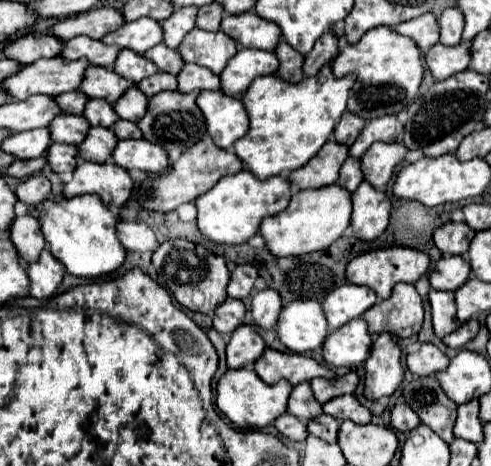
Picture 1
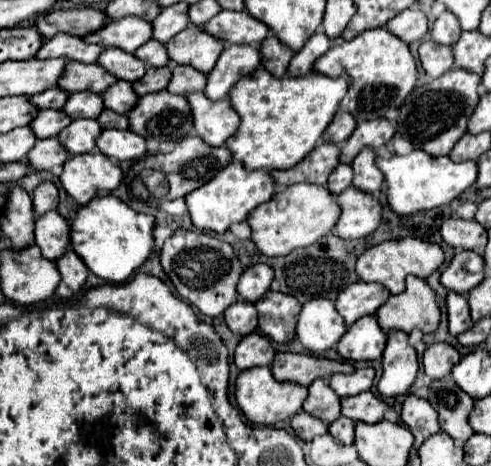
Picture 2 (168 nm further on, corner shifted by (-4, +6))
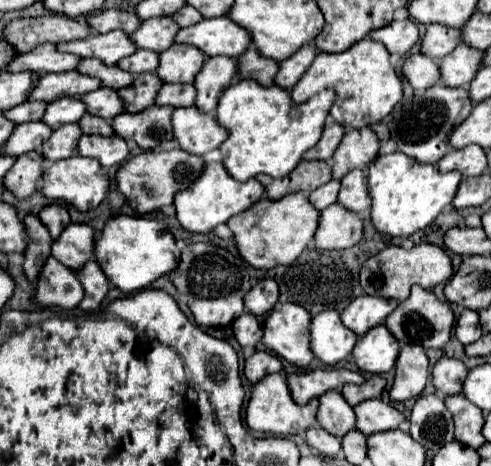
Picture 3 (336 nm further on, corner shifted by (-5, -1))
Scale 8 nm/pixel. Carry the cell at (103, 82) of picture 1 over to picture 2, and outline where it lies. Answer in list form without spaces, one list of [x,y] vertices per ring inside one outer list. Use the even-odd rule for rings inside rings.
[[[69,61],[63,77],[59,79],[59,87],[61,89],[75,87],[75,89],[67,89],[69,93],[89,91],[89,87],[93,93],[103,93],[103,89],[111,87],[115,81],[117,77],[113,73],[107,73],[107,69],[103,69],[99,63],[85,65],[79,61]]]

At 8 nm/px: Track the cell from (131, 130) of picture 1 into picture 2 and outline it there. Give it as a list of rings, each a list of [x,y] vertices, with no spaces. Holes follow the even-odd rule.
[[[105,109],[99,119],[103,129],[129,129],[129,121],[127,121],[127,115],[121,115],[121,113],[115,113],[111,109]]]

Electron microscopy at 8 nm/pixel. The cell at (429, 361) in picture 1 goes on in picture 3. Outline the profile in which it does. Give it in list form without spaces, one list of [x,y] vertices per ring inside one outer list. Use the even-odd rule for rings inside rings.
[[[440,358],[432,370],[432,384],[444,396],[462,392],[462,384],[468,376],[468,368],[456,358]]]

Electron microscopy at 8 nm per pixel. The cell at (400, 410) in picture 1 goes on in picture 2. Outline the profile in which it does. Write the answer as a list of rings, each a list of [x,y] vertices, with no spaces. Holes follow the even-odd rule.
[[[413,393],[403,401],[401,419],[403,419],[403,423],[407,427],[421,429],[425,437],[429,437],[429,435],[439,431],[435,409],[431,409],[431,405],[425,399],[421,399],[421,397],[413,395]]]

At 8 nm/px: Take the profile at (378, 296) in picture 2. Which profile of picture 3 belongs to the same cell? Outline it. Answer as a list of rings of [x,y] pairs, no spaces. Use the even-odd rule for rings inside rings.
[[[358,296],[354,298],[346,310],[342,312],[342,322],[354,330],[358,336],[364,336],[370,328],[384,324],[386,316],[396,310],[396,300],[386,298],[372,298],[372,296]]]

